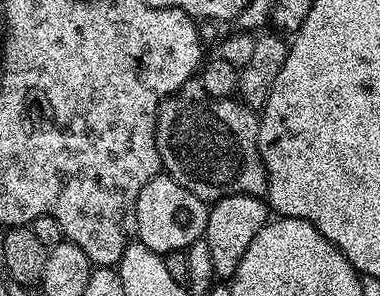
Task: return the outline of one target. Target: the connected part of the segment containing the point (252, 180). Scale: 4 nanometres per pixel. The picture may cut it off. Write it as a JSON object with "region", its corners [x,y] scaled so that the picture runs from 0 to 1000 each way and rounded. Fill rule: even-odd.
{"region":[[[524,267],[489,274],[458,318],[421,341],[411,389],[411,490],[424,571],[539,682],[600,659],[692,666],[705,591],[684,530],[684,409],[676,382],[621,331],[576,338],[529,291]]]}

